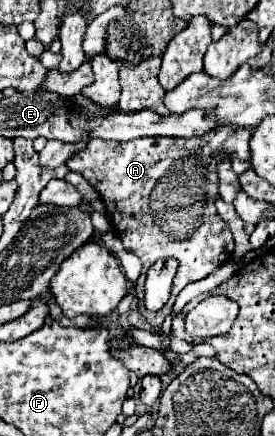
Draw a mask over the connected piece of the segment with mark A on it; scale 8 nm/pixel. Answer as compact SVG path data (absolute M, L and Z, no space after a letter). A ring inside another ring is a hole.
M219 126L211 134L193 138L155 136L135 142L103 142L101 138L91 138L85 150L65 162L69 170L79 172L99 192L107 218L125 250L141 258L143 272L135 284L137 310L151 326L159 326L167 318L175 296L189 282L209 276L217 266L231 260L233 236L215 208L215 200L219 198L217 164L223 158L249 160L249 138L251 128L233 126ZM169 256L179 260L171 298L159 312L149 312L144 304L147 270L157 260Z

